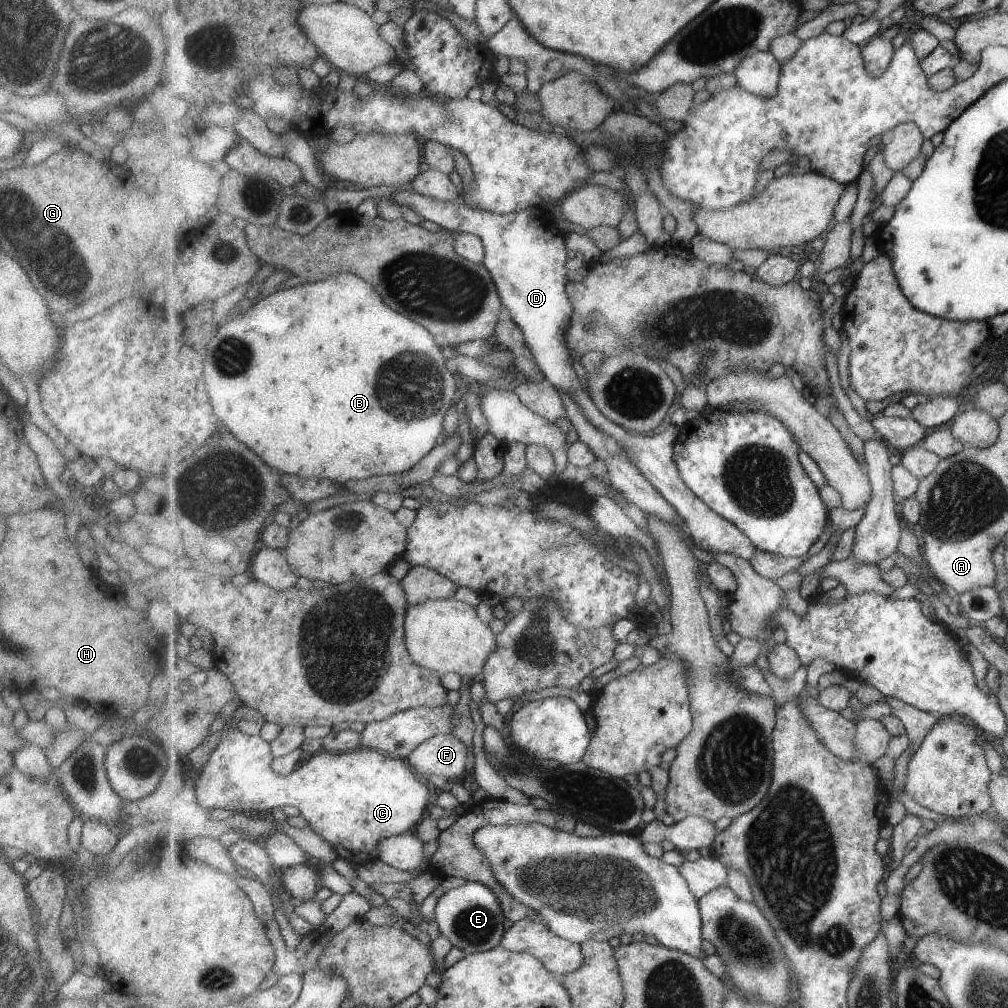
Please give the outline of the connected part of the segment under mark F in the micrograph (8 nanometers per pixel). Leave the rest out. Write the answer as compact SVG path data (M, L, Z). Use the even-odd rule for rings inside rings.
M438 734L427 739L407 758L422 776L443 776L448 781L462 781L469 760L469 748L455 734Z

